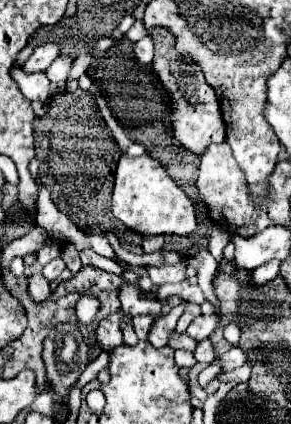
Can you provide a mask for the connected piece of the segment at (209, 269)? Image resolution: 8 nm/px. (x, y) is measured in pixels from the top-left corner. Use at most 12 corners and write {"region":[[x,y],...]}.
{"region":[[209,250],[189,258],[189,266],[197,268],[199,286],[207,300],[219,308],[211,280],[215,278],[217,260]]}

